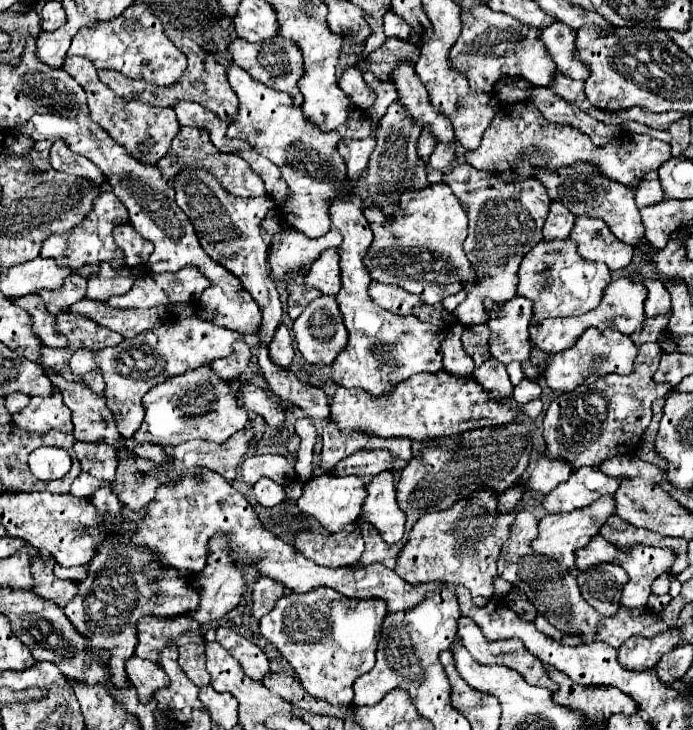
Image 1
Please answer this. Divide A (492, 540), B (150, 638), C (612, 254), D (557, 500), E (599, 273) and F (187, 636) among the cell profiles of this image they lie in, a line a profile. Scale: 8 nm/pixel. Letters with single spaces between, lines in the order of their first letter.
A
B F
C
D
E

